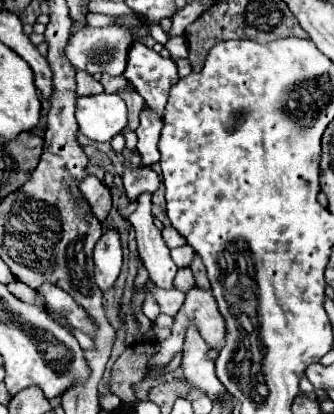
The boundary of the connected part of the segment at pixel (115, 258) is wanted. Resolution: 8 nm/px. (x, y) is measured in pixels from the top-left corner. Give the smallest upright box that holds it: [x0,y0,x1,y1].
[94,228,122,290]

